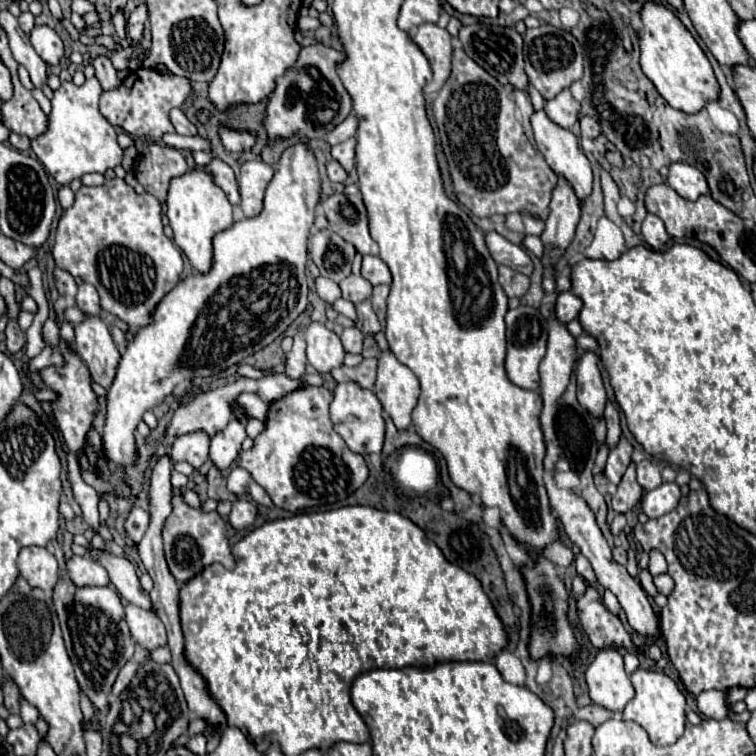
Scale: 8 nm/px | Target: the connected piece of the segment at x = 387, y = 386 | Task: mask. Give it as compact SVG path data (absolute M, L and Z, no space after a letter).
M390 350L380 354L374 394L398 430L406 430L412 424L410 414L420 394L418 378Z

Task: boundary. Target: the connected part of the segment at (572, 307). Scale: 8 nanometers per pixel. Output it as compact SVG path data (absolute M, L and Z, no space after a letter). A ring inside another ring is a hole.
M560 292L556 298L556 306L554 306L554 314L562 324L568 324L570 320L578 318L582 310L582 300L572 294L572 292Z

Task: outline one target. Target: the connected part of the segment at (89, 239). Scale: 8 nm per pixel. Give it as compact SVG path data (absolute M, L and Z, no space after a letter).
M122 178L102 186L82 186L74 204L58 222L52 248L56 266L96 286L100 304L130 326L150 322L150 312L182 274L182 252L164 234L160 202L152 194L136 194Z

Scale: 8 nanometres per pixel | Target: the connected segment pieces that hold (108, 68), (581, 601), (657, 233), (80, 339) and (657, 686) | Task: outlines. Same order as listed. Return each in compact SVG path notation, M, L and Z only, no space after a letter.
M98 56L92 66L94 66L94 70L96 70L96 78L98 78L100 84L102 84L102 90L116 90L116 88L122 84L122 82L118 80L118 76L116 76L116 70L114 70L110 58Z
M586 586L586 592L576 600L576 608L582 630L598 650L630 646L630 634L624 624L604 608L594 586Z
M648 214L644 218L642 236L644 236L644 242L652 250L662 250L668 244L668 240L670 240L670 236L668 236L668 232L664 228L664 222L658 216L654 216L654 214Z
M84 314L84 320L74 326L76 350L86 362L92 380L108 388L116 376L120 352L106 328L106 324L92 314Z
M638 668L630 678L636 688L636 696L626 704L624 720L638 722L648 732L650 740L658 746L674 744L684 734L684 726L686 726L686 714L684 714L686 698L684 698L684 694L678 690L676 682L672 678L668 678L664 672Z

